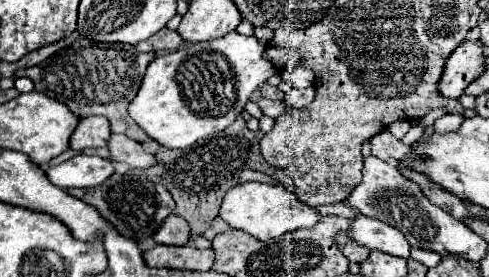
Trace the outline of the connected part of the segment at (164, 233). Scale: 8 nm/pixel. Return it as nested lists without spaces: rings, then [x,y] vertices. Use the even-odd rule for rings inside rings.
[[[169,215],[161,229],[157,229],[157,233],[153,235],[153,241],[155,243],[161,243],[161,245],[187,245],[189,241],[189,223],[179,217],[179,215]]]

